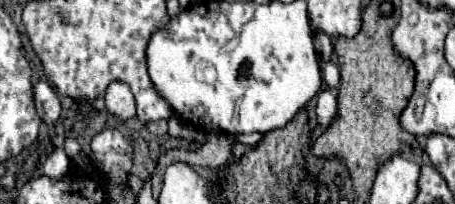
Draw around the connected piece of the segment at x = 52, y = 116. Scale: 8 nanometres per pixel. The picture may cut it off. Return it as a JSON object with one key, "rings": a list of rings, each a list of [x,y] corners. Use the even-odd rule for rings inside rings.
{"rings":[[[39,82],[33,88],[33,96],[35,96],[35,106],[37,106],[39,118],[45,124],[55,124],[61,116],[61,104],[59,104],[57,92],[47,82]]]}

